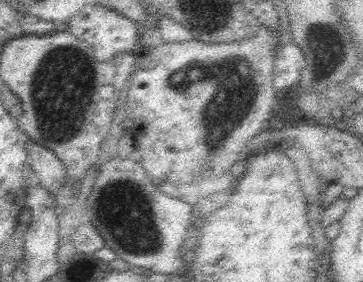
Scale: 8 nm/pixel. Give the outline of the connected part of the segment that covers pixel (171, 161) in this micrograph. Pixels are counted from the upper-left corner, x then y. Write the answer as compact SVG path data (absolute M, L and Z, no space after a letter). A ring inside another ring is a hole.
M260 27L257 35L249 41L205 43L191 39L179 43L165 42L138 58L129 88L125 89L127 99L119 115L129 115L129 119L133 119L135 126L131 133L141 156L141 165L151 167L145 172L159 191L189 205L197 205L201 199L215 193L233 191L236 180L230 175L232 167L244 162L247 144L267 129L279 105L280 94L272 83L273 46L276 43L277 39ZM185 173L189 173L189 179L197 183L177 183L179 177L185 181Z

